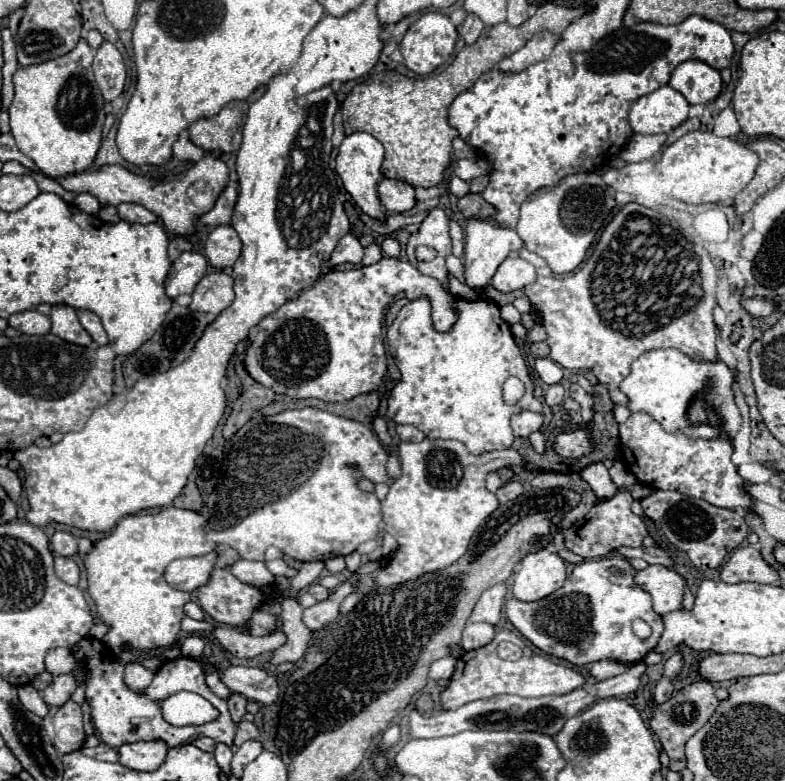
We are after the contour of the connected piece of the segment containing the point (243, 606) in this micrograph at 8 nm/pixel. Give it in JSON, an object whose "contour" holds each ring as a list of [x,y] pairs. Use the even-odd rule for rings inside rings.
{"contour":[[[214,569],[210,573],[210,579],[206,585],[198,587],[198,603],[200,607],[216,621],[222,625],[230,625],[230,627],[238,627],[242,631],[248,631],[248,623],[252,619],[252,613],[278,597],[278,591],[274,589],[274,585],[266,585],[266,587],[254,587],[248,583],[240,583],[228,569]]]}

